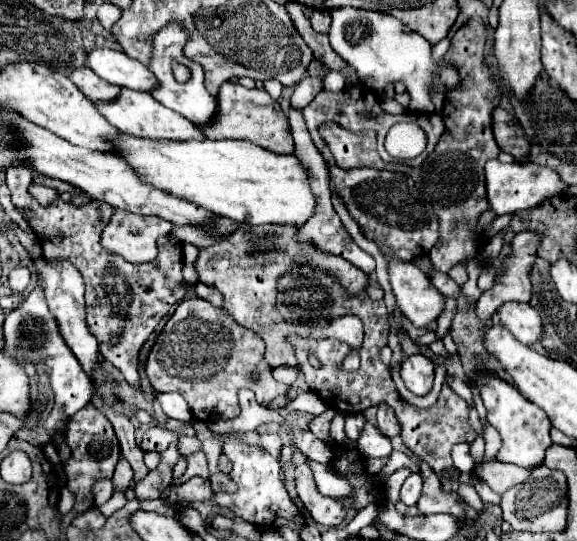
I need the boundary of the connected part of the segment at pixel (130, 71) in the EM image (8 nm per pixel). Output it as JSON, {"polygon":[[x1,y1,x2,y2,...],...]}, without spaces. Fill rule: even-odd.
{"polygon":[[107,47,101,49,91,49,85,55,87,67,93,69,101,79,119,85,119,87,129,87,137,91,151,91,157,85,155,75,141,65,139,61,133,61,121,51,113,51]]}

